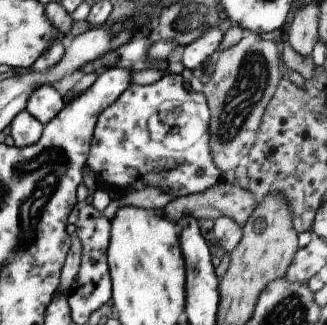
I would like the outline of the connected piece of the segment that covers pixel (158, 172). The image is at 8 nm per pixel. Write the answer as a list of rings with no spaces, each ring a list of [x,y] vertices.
[[[167,72],[164,73],[157,82],[148,85],[130,84],[115,98],[113,104],[110,104],[107,108],[104,108],[97,114],[91,142],[88,146],[86,166],[93,172],[96,177],[96,184],[99,184],[103,191],[115,190],[113,193],[114,198],[122,197],[133,190],[147,188],[147,186],[157,188],[157,190],[161,190],[161,192],[167,192],[169,196],[173,196],[173,199],[179,196],[187,196],[187,194],[203,192],[215,183],[221,182],[222,176],[222,173],[215,168],[215,164],[213,164],[213,160],[211,160],[211,152],[209,152],[209,118],[210,114],[203,93],[195,92],[193,89],[189,88],[187,83],[183,80],[183,77],[181,77],[181,74]]]

